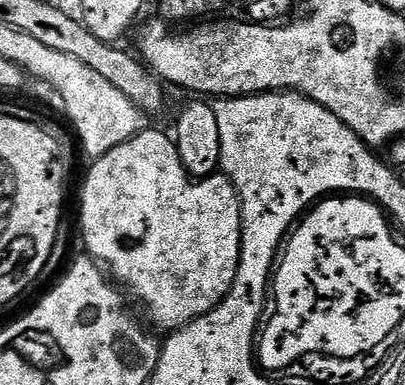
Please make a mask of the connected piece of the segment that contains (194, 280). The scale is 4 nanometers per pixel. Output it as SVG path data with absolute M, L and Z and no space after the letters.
M147 127L132 139L120 143L120 147L108 151L91 165L94 166L87 171L86 182L82 185L82 241L86 244L87 250L85 249L85 252L99 265L103 266L105 272L127 294L130 292L146 308L146 313L150 316L151 323L155 325L155 327L153 326L155 330L173 331L181 329L183 325L193 321L194 318L203 317L208 311L215 309L229 295L230 289L234 286L240 255L242 254L242 204L232 182L225 175L201 179L191 177L186 172L184 163L180 163L180 155L178 148L174 145L173 136L169 132L161 133L160 130L153 129L153 127Z

